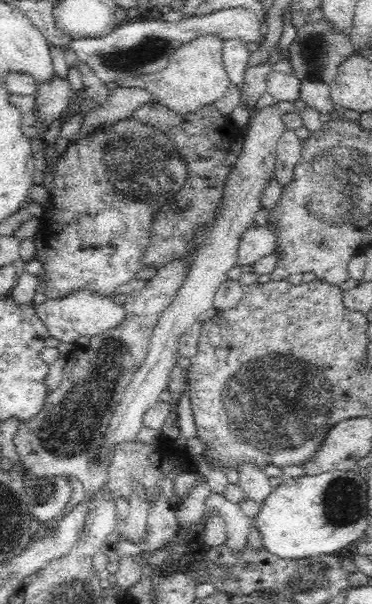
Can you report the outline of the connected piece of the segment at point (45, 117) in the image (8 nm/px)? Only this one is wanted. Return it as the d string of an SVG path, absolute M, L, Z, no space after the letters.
M54 76L51 82L39 86L34 95L41 129L45 132L52 121L55 121L70 105L71 85L69 81Z

